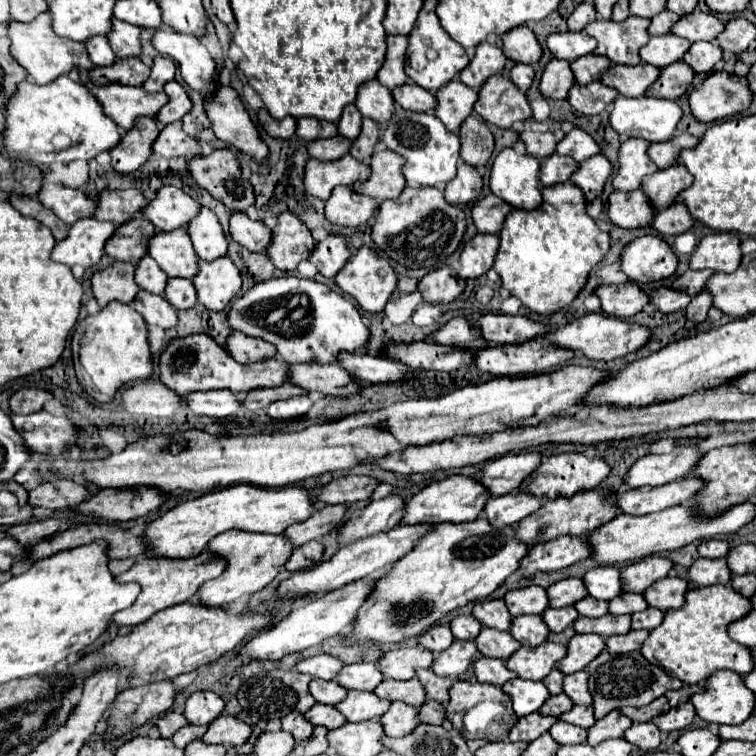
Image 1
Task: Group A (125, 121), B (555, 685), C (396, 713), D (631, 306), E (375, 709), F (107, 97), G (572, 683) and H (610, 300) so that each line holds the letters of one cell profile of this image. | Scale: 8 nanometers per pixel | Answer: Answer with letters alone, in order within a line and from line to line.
A F
B
C
D H
E
G

